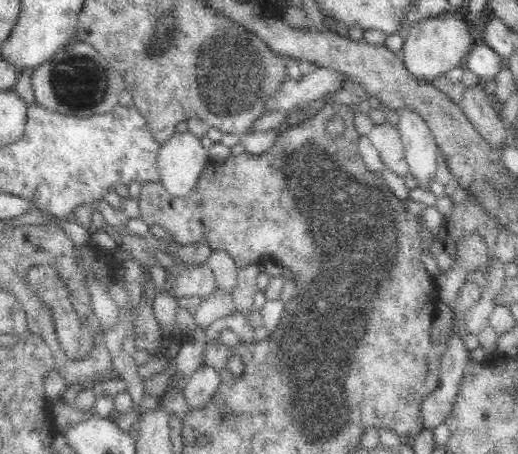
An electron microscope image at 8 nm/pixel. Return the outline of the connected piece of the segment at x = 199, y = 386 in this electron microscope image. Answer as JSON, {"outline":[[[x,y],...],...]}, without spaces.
{"outline":[[[198,368],[189,376],[182,387],[185,405],[187,405],[186,413],[205,405],[214,394],[218,383],[219,374],[211,368],[205,370]]]}

